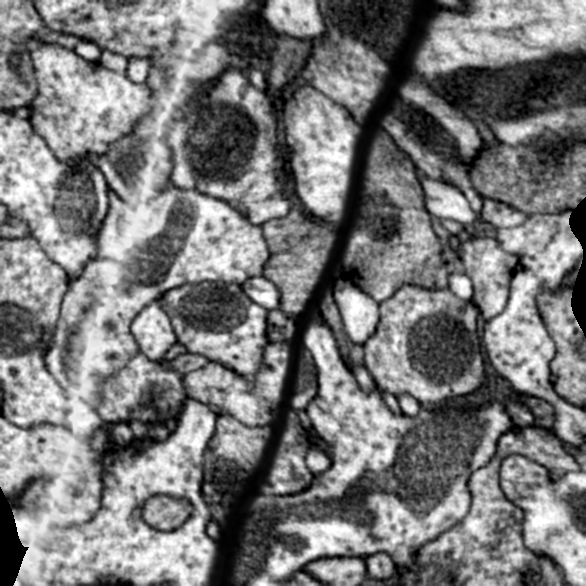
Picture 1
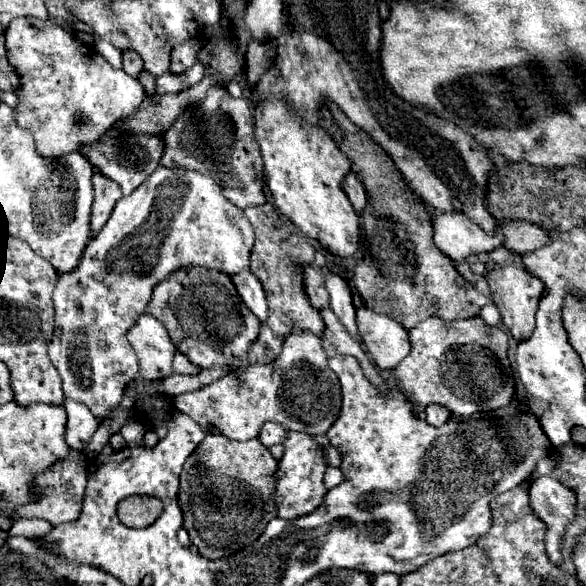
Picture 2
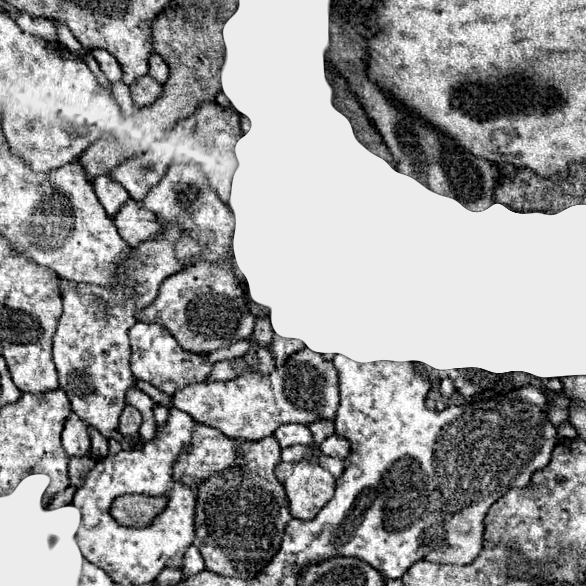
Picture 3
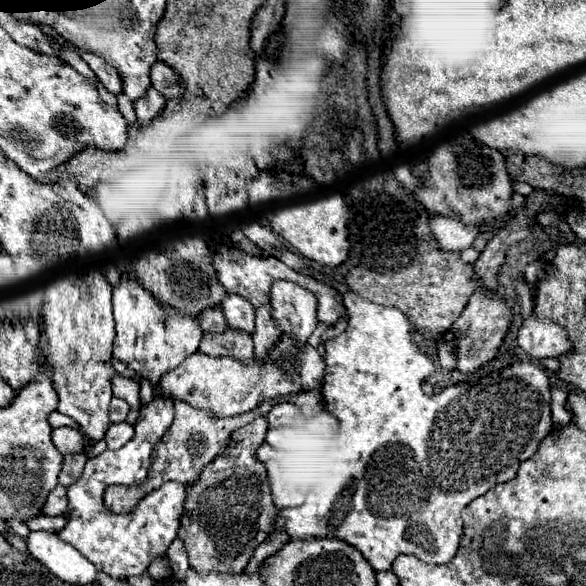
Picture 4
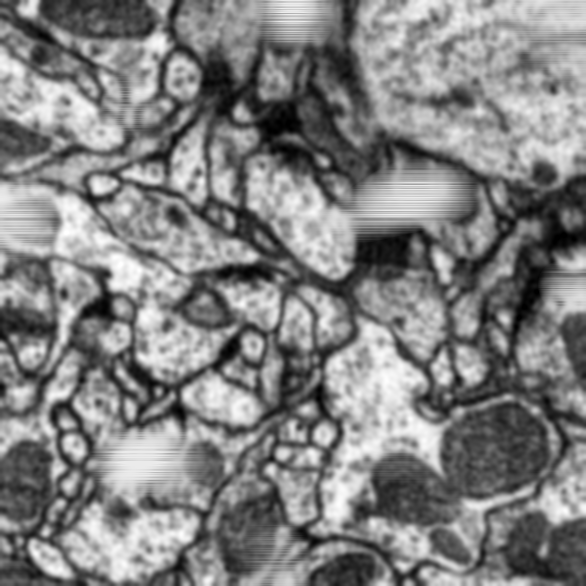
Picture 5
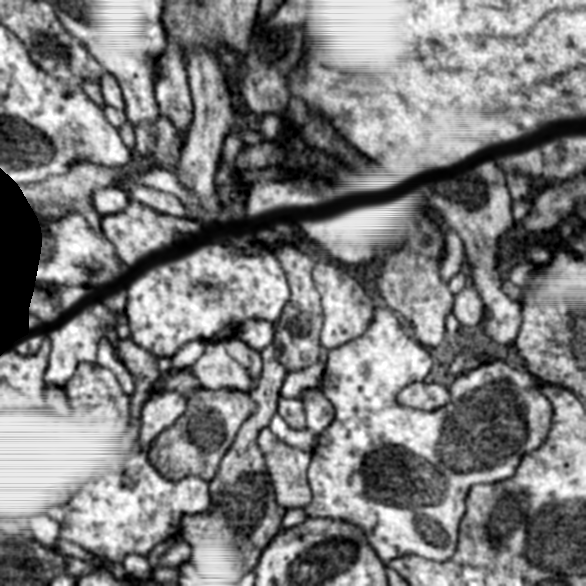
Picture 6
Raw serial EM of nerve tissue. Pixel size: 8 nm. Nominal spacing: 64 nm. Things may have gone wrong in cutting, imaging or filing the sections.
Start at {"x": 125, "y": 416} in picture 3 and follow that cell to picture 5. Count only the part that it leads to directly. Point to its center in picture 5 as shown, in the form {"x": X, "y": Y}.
{"x": 132, "y": 411}

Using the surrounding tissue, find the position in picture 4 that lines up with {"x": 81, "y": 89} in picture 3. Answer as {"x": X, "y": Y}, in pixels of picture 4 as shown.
{"x": 84, "y": 95}

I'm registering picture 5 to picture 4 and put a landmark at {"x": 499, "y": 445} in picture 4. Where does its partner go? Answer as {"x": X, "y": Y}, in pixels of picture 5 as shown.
{"x": 513, "y": 464}

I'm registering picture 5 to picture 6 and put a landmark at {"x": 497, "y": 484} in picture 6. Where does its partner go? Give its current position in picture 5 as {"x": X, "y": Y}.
{"x": 517, "y": 502}

